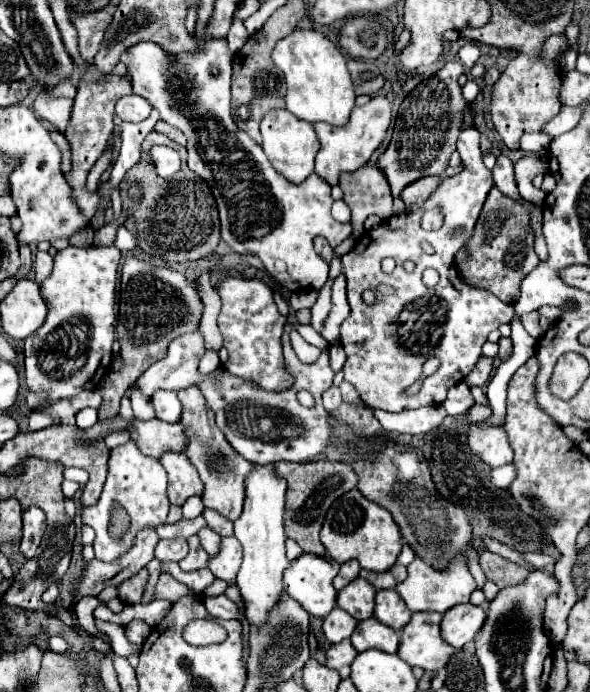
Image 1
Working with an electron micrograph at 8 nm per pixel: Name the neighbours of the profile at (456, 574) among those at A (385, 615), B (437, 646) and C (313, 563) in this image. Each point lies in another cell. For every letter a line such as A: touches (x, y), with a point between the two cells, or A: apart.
A: touches (403, 600)
B: touches (428, 610)
C: apart

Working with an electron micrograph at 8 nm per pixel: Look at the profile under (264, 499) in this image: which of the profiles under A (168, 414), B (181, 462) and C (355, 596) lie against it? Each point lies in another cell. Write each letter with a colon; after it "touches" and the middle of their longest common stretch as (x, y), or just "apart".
A: apart
B: apart
C: apart

